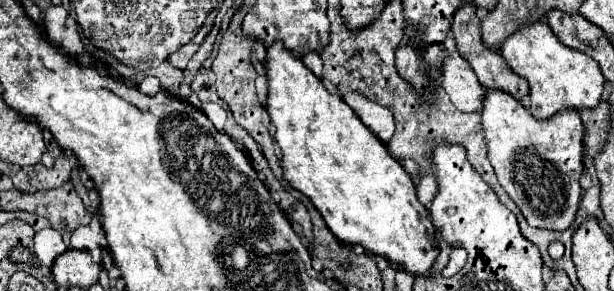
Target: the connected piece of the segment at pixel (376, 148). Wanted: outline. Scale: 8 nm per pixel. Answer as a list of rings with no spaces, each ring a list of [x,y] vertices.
[[[274,42],[266,48],[264,66],[268,80],[266,110],[276,130],[274,138],[282,150],[282,170],[290,186],[312,200],[332,234],[344,244],[362,244],[368,252],[404,266],[410,274],[428,274],[440,248],[428,210],[420,204],[410,174],[388,154],[382,140],[360,122],[356,112],[338,94],[330,92],[300,58],[284,48],[284,44]]]

